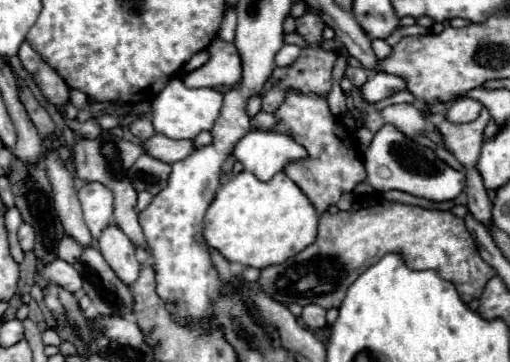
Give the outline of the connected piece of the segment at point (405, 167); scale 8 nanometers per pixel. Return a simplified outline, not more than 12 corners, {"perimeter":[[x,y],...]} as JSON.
{"perimeter":[[391,125],[363,159],[367,183],[429,201],[455,199],[467,177]]}

